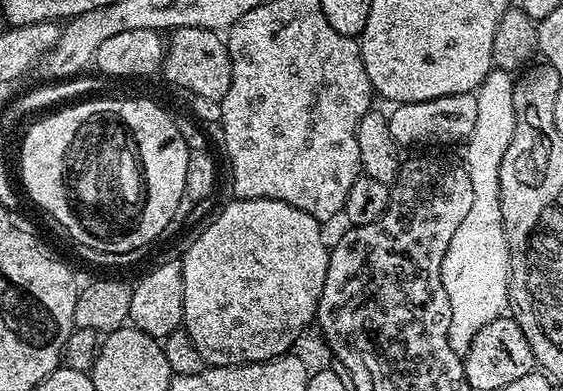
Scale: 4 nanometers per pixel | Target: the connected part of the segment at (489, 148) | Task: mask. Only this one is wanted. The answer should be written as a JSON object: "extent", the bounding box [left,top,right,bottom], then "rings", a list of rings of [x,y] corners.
{"extent":[442,68,516,355],"rings":[[[491,68],[476,90],[476,127],[472,127],[472,135],[464,145],[464,164],[468,179],[472,179],[474,198],[468,215],[464,215],[464,223],[456,227],[456,235],[452,235],[452,243],[448,243],[442,264],[444,291],[448,291],[448,303],[452,307],[448,339],[452,351],[459,355],[468,352],[482,327],[507,312],[510,300],[510,248],[502,226],[498,176],[516,127],[514,82],[515,78],[509,72]]]}

